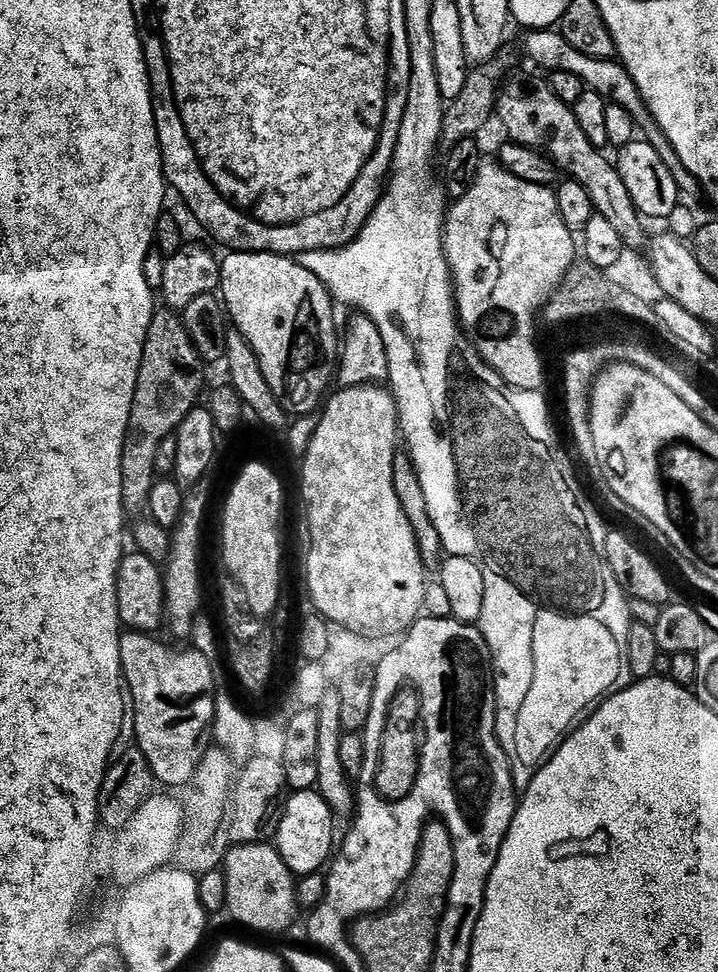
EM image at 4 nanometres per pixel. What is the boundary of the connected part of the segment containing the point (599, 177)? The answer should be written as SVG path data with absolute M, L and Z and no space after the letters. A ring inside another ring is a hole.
M543 75L540 76L512 76L509 80L507 77L499 85L495 115L500 118L507 139L511 143L532 148L535 152L541 152L543 156L552 159L553 164L567 179L576 180L585 188L586 193L590 196L590 202L595 208L595 213L606 218L614 226L621 235L625 249L643 249L646 244L646 235L644 236L644 228L640 225L642 217L637 212L630 193L626 191L626 185L622 182L615 163L611 159L607 160L604 157L605 153L594 147L590 138L586 138L582 126L578 126L578 120L572 112L572 105L562 102L561 98L554 94L549 81Z

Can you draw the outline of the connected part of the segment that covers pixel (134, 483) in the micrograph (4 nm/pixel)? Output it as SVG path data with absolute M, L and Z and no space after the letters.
M175 310L153 311L146 346L142 350L142 366L138 370L138 386L134 390L134 406L130 410L128 433L122 450L122 498L125 513L140 514L148 507L148 495L158 479L156 459L164 439L180 427L182 418L197 407L200 387L204 384L206 364L200 359L194 342L184 325L183 315Z

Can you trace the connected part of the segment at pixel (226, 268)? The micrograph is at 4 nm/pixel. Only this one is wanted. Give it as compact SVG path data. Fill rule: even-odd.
M233 250L227 255L220 260L218 289L227 319L253 348L262 374L278 395L280 388L284 388L284 360L288 360L288 340L292 340L292 324L297 324L296 312L300 312L300 304L304 304L304 296L324 296L328 290L291 255Z

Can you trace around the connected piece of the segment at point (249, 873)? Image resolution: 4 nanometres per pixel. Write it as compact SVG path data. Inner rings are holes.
M265 842L229 847L222 871L228 895L227 915L256 932L280 932L291 926L296 916L297 881L275 846Z

